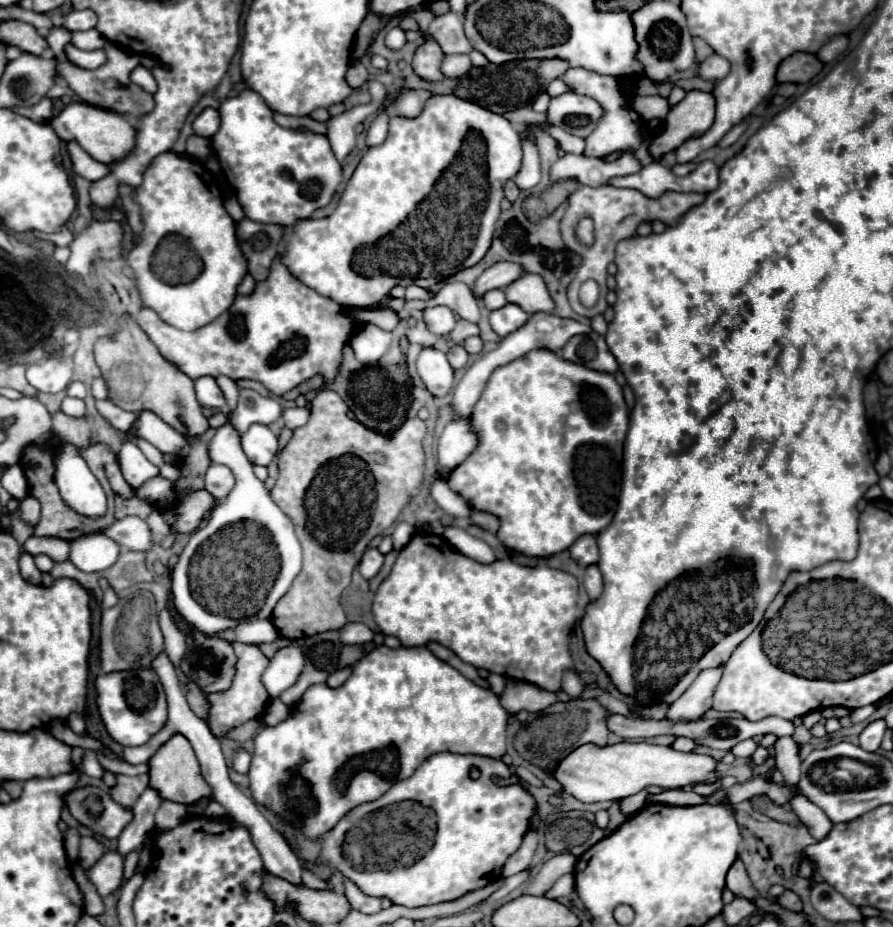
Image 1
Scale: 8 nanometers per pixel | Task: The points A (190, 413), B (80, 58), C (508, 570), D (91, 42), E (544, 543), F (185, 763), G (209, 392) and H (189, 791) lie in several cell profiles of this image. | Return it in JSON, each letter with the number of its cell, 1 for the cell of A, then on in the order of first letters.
{"A":1,"B":2,"C":3,"D":4,"E":5,"F":6,"G":7,"H":6}

